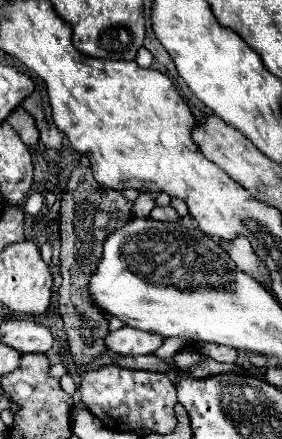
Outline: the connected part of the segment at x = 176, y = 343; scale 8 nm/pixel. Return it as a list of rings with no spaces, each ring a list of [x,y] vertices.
[[[171,337],[166,338],[160,348],[156,350],[155,355],[162,360],[169,360],[173,357],[175,352],[182,350],[188,345],[188,342],[184,338]]]

